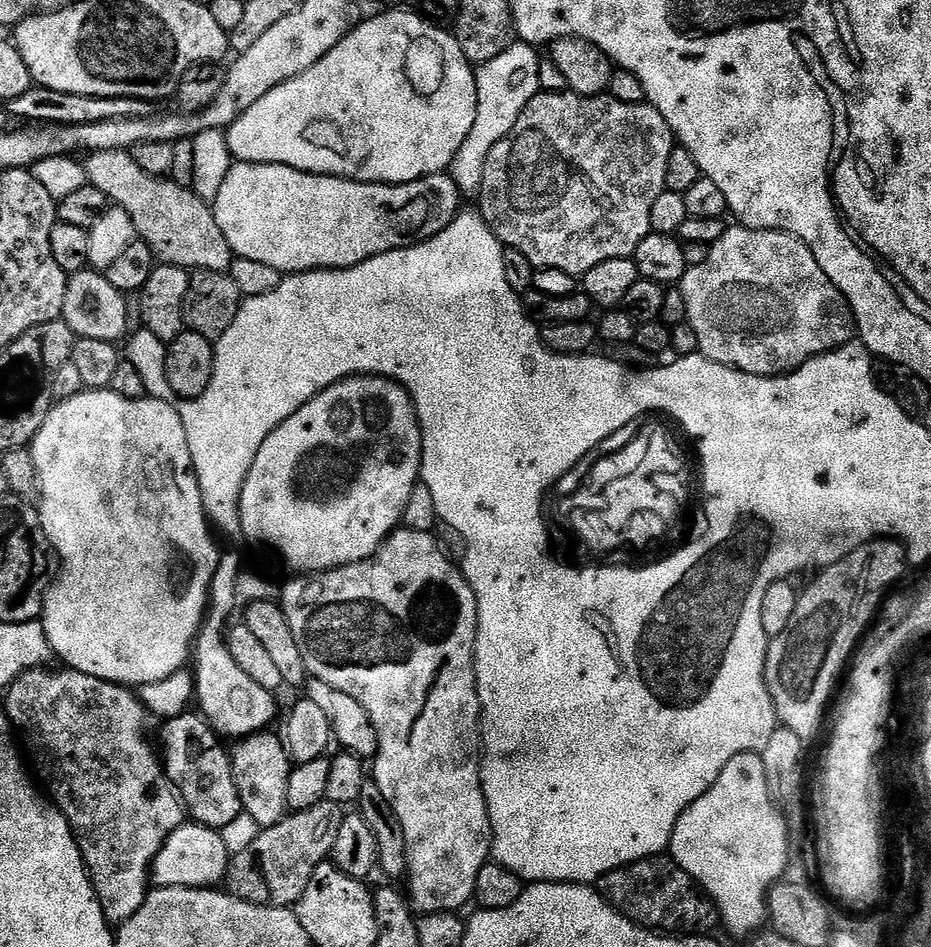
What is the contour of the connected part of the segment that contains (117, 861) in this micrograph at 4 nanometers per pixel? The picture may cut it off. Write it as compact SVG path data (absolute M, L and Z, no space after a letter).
M60 666L57 672L50 672L48 668L31 668L30 671L22 673L16 681L3 693L4 704L2 711L8 715L9 725L24 739L26 747L32 751L32 760L36 763L35 775L44 779L43 787L48 787L47 795L51 803L59 808L60 813L66 818L66 822L72 827L72 833L76 839L76 845L80 848L80 853L84 859L84 865L88 867L88 876L92 880L92 885L96 891L98 902L102 906L104 916L108 919L109 925L119 926L133 916L138 910L138 906L148 897L150 891L150 873L152 871L152 860L162 850L166 838L174 834L186 822L186 809L176 794L176 789L169 782L161 757L152 750L151 744L142 735L142 730L148 726L150 713L139 697L123 684L112 684L102 678L94 678L90 674L82 674L78 670L67 666Z

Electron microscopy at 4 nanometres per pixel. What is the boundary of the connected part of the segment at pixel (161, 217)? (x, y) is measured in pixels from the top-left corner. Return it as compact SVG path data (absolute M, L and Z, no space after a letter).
M128 150L93 152L83 161L83 165L88 183L102 190L102 194L106 194L115 207L130 214L130 222L134 222L137 237L150 246L157 261L197 272L228 272L231 269L234 253L230 242L226 242L226 234L222 234L222 226L218 226L213 205L209 201L207 204L198 193L191 192L191 187L178 184L171 178L146 174L146 170L134 163L131 151Z

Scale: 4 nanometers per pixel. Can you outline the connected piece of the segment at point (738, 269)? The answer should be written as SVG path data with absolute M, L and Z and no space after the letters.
M743 226L725 227L722 238L714 242L708 249L706 262L702 266L689 268L684 274L684 279L680 281L678 287L686 302L687 323L698 334L698 352L708 360L718 362L727 368L736 368L740 372L745 372L751 376L785 376L787 372L794 372L801 368L810 358L824 356L827 352L832 352L836 348L841 348L843 344L849 343L854 336L854 321L852 311L848 308L844 296L826 278L822 266L818 266L818 258L799 240L785 232L775 232L774 230L758 230L757 228L746 228Z

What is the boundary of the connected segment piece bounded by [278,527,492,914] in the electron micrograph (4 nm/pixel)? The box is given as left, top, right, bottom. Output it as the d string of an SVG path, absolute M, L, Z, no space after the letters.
M401 527L384 539L380 549L373 556L366 558L362 562L354 562L347 564L341 568L332 568L329 572L314 572L311 574L296 574L284 584L280 596L278 592L278 603L280 609L286 614L286 622L290 622L290 634L294 634L294 639L298 641L298 650L302 650L302 662L306 662L309 677L326 682L330 686L334 686L334 690L342 690L342 694L346 694L350 698L358 698L358 702L362 702L362 706L366 710L366 714L370 714L370 722L374 726L374 730L378 734L378 750L370 764L371 779L378 786L378 790L382 790L382 794L386 798L386 802L390 802L390 806L394 810L394 814L400 823L402 834L406 838L406 896L410 901L413 909L417 913L427 914L430 912L455 912L459 913L460 908L464 908L474 897L474 882L478 882L478 870L482 870L484 864L489 863L492 855L492 823L490 822L490 814L486 806L486 798L482 790L482 782L480 781L480 762L482 759L482 729L480 727L480 699L478 698L478 690L476 689L476 631L478 630L478 606L476 605L476 590L468 585L468 579L464 577L463 571L459 567L456 568L448 561L446 553L440 549L440 544L435 540L432 532L419 532L418 530L410 530Z

